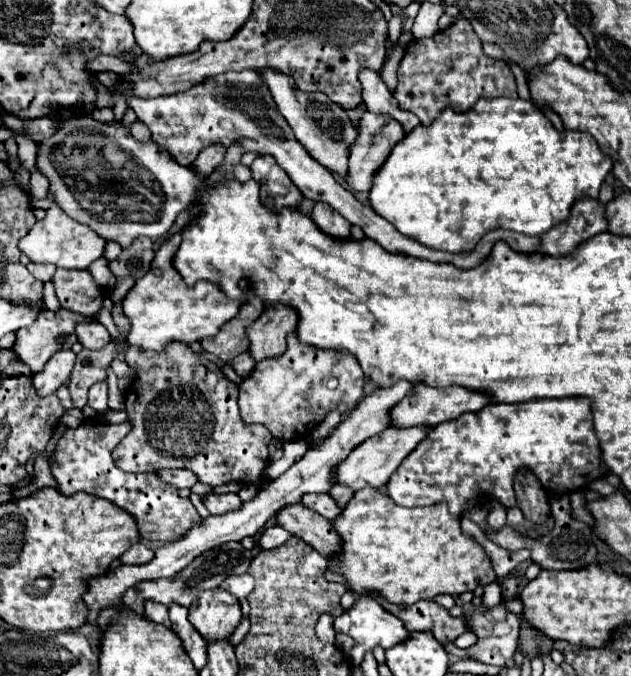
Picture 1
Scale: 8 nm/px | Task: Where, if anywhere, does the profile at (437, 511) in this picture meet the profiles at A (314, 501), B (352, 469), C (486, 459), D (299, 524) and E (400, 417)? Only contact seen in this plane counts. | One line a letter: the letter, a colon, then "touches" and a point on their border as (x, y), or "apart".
A: touches (339, 515)
B: touches (370, 486)
C: touches (422, 505)
D: touches (340, 538)
E: apart

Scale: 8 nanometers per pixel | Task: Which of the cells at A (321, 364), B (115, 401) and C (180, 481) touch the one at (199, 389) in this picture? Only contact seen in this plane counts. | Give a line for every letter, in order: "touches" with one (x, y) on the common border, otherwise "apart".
A: touches (247, 422)
B: touches (124, 399)
C: touches (194, 474)

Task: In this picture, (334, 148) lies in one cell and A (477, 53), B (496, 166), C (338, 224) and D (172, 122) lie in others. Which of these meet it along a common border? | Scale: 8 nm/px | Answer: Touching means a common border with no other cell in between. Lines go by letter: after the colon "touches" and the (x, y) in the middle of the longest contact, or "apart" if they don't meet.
A: apart
B: apart
C: apart
D: touches (290, 126)

